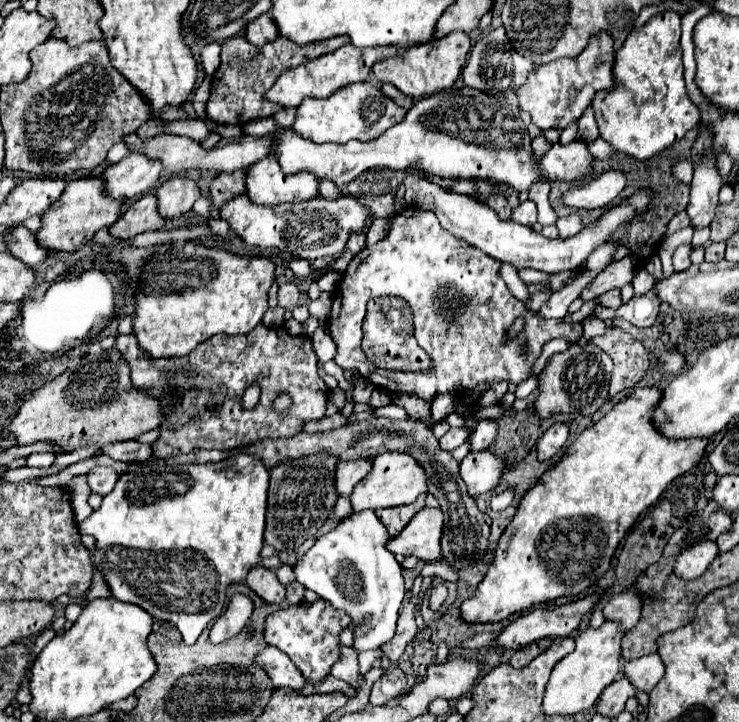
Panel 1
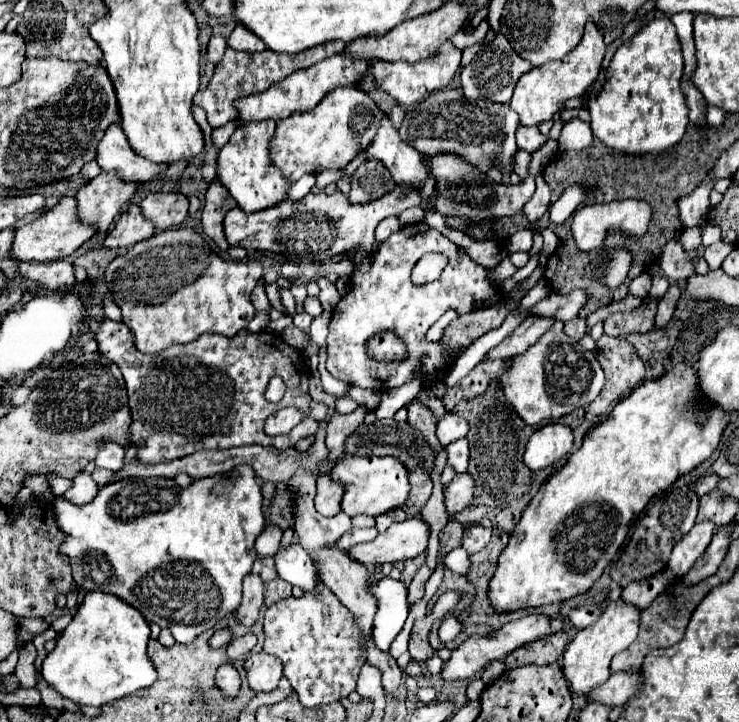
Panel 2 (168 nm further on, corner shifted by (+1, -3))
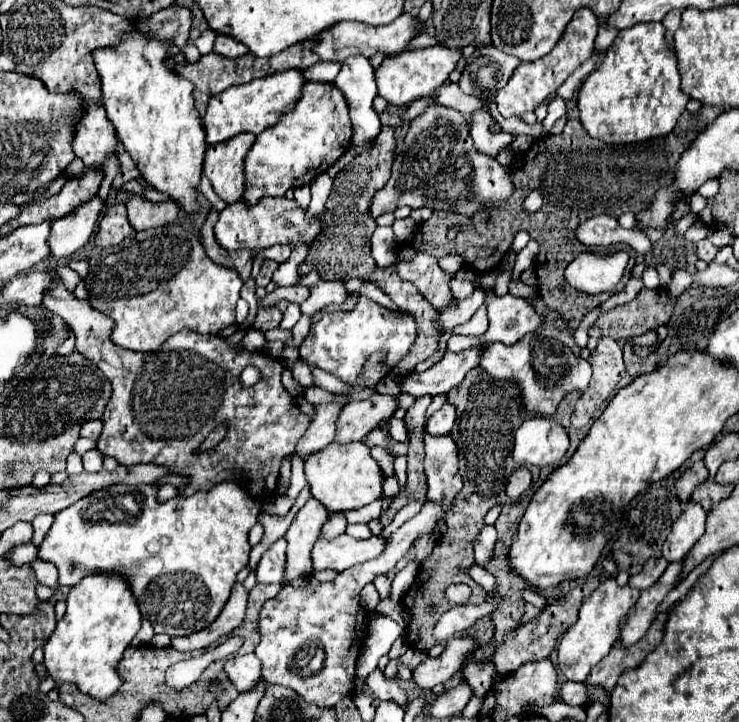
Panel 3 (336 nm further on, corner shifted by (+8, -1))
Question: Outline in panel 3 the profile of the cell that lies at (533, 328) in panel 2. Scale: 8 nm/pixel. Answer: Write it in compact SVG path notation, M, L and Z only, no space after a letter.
M476 344L462 352L446 352L444 358L428 368L422 374L408 374L402 384L402 392L408 392L412 396L424 396L424 394L440 394L456 388L464 374L480 364L484 352L484 344Z

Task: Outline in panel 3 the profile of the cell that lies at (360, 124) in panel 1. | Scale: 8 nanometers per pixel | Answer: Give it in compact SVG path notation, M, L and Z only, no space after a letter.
M306 82L296 108L256 136L246 156L246 202L256 204L264 196L284 196L288 188L310 184L348 150L352 134L348 104L338 86Z

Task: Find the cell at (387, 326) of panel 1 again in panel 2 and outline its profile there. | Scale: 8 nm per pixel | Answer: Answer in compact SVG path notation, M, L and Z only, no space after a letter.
M387 332L387 334L381 334L381 336L375 336L373 340L369 340L369 354L373 356L373 360L401 360L405 358L407 354L407 348L405 344L393 334L393 332Z

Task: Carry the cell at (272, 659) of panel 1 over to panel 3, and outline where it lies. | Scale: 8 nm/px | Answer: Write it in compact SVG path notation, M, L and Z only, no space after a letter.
M254 654L232 656L224 668L228 672L228 678L240 692L252 690L262 678L262 664Z

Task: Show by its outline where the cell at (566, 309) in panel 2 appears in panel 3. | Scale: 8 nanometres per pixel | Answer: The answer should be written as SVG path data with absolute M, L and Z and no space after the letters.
M486 288L486 306L490 328L480 336L480 342L514 344L542 324L542 314L538 314L528 300L512 294L498 298L492 288Z

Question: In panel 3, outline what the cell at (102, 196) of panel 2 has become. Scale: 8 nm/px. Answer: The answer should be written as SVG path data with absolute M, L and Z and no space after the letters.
M96 194L88 202L80 204L74 212L52 220L52 234L48 238L52 256L62 258L84 248L94 234L94 224L100 216L102 206L104 200Z

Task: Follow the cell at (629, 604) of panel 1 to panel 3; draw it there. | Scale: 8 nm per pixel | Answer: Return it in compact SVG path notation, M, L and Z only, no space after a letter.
M652 558L652 560L642 568L640 574L630 576L628 586L630 586L630 588L636 588L636 590L640 590L640 592L646 590L646 588L650 588L650 586L654 586L654 584L658 582L658 578L664 574L666 566L668 566L668 562L666 562L664 558Z

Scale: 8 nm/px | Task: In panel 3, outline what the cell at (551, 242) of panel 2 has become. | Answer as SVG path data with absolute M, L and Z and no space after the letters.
M530 240L530 242L526 244L526 248L522 248L522 250L518 252L518 258L516 258L516 266L514 266L512 276L514 276L514 278L518 278L522 270L530 268L530 266L534 264L534 260L536 260L538 252L540 252L540 244L538 244L536 240Z

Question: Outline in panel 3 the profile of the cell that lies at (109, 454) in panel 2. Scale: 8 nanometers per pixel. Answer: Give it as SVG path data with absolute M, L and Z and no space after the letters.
M100 420L86 422L86 426L82 426L82 430L80 430L80 434L82 434L84 438L90 438L92 442L98 442L100 432L102 432L102 422L100 422Z

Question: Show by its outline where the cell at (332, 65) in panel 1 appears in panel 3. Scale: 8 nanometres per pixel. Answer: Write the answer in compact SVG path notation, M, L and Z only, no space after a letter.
M290 68L284 72L276 72L266 78L252 80L248 84L240 86L230 86L224 92L216 94L208 102L208 110L204 116L204 126L206 126L206 136L208 144L224 142L236 134L242 132L252 132L260 134L264 128L274 126L284 114L288 114L294 108L294 102L300 100L302 88L308 80L304 78L304 70L300 68Z

